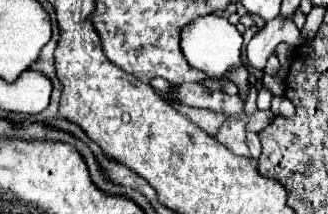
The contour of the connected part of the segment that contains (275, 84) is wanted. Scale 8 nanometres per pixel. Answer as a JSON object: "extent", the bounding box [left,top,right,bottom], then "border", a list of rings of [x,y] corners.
{"extent":[262,74,284,94],"border":[[[264,74],[262,84],[264,84],[264,88],[268,88],[272,94],[282,94],[282,92],[284,92],[284,80],[278,78],[278,76],[268,76],[268,74]]]}

